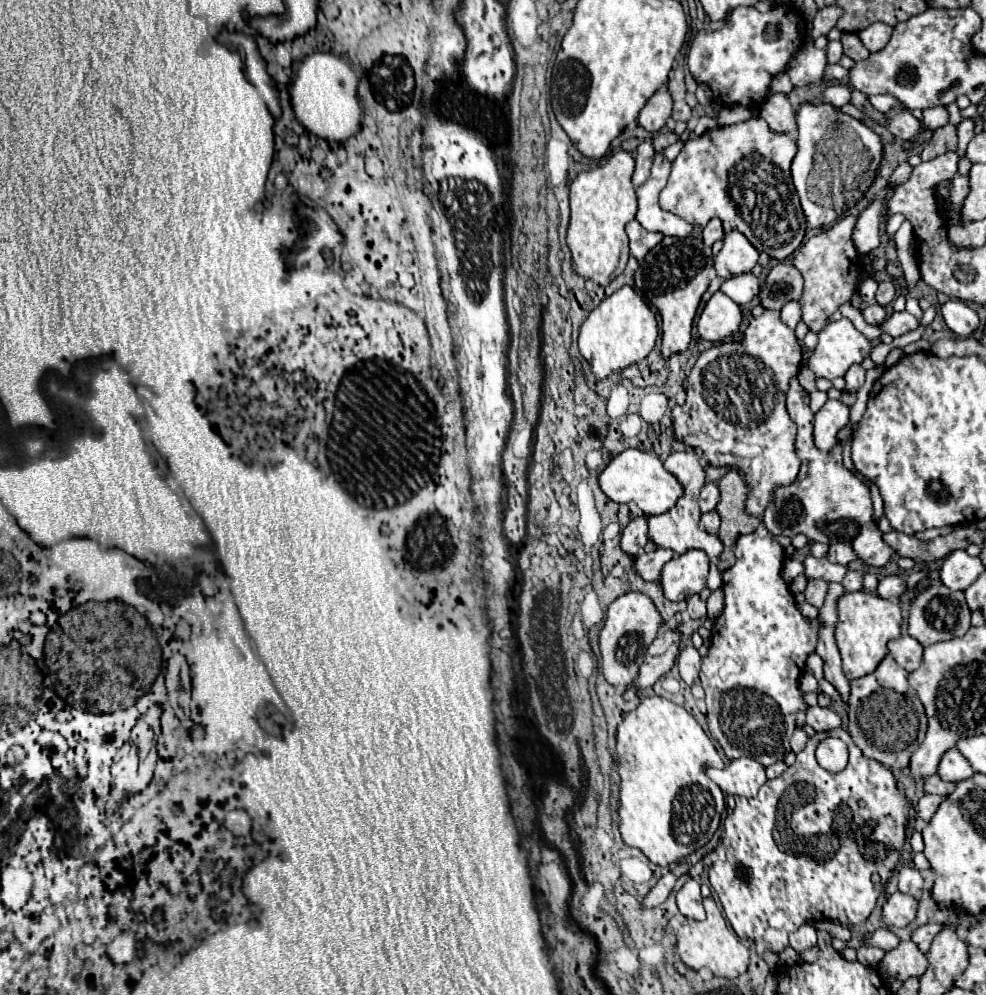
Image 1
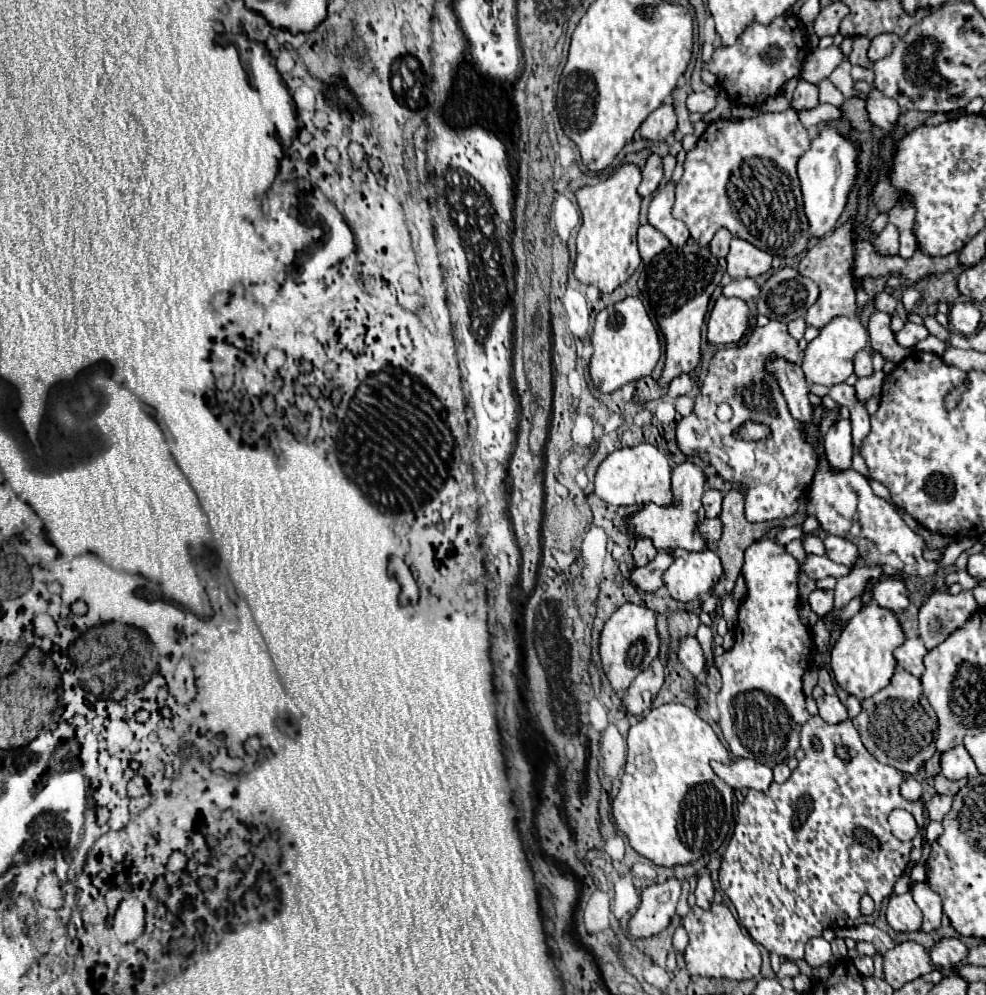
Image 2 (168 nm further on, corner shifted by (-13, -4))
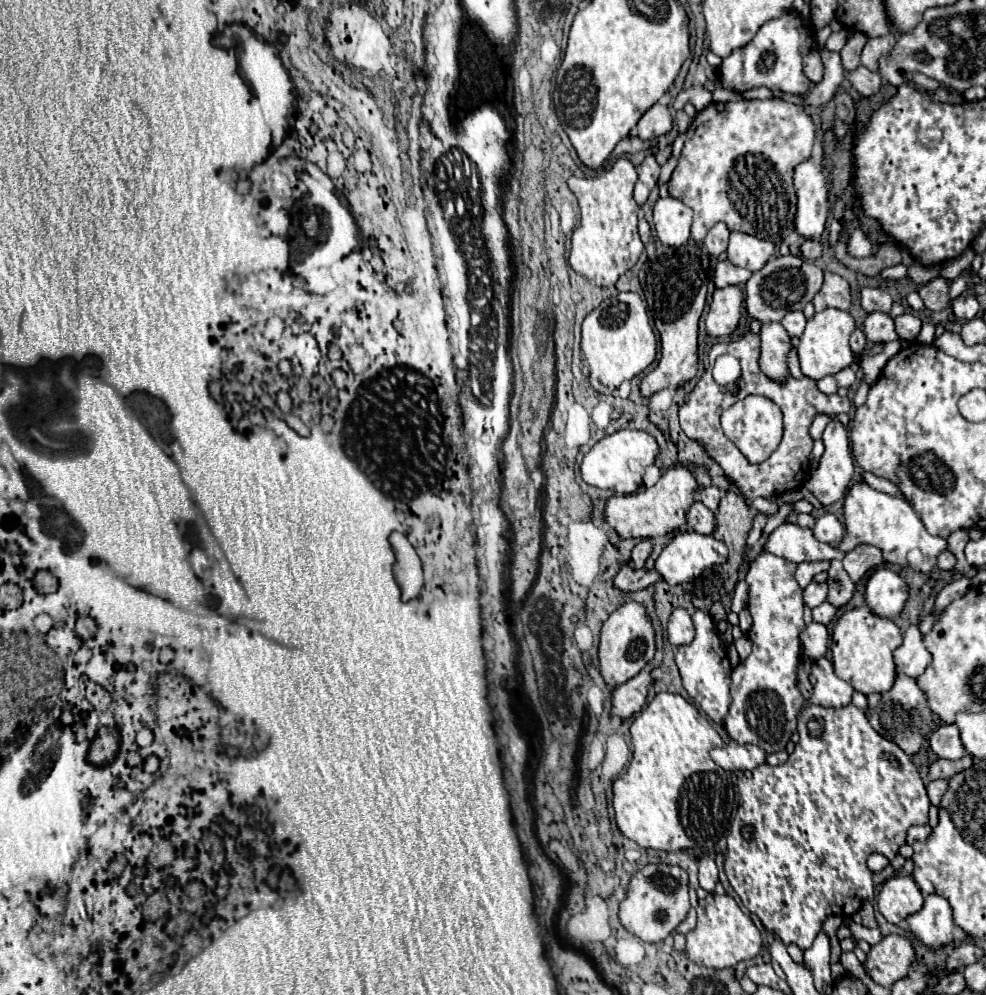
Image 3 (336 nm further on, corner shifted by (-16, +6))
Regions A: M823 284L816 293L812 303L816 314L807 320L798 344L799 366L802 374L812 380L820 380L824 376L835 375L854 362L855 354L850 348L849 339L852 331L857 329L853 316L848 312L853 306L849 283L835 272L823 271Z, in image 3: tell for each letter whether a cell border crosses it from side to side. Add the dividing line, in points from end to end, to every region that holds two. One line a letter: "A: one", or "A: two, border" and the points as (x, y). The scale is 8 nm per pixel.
A: two, border (847, 311), (836, 307), (826, 307), (816, 312)

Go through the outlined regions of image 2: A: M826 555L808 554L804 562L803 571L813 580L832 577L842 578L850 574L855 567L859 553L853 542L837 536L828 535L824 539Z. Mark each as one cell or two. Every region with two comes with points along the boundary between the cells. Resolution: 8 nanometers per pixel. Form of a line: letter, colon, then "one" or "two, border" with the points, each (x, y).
A: two, border (825, 555), (838, 563), (843, 563), (849, 569)

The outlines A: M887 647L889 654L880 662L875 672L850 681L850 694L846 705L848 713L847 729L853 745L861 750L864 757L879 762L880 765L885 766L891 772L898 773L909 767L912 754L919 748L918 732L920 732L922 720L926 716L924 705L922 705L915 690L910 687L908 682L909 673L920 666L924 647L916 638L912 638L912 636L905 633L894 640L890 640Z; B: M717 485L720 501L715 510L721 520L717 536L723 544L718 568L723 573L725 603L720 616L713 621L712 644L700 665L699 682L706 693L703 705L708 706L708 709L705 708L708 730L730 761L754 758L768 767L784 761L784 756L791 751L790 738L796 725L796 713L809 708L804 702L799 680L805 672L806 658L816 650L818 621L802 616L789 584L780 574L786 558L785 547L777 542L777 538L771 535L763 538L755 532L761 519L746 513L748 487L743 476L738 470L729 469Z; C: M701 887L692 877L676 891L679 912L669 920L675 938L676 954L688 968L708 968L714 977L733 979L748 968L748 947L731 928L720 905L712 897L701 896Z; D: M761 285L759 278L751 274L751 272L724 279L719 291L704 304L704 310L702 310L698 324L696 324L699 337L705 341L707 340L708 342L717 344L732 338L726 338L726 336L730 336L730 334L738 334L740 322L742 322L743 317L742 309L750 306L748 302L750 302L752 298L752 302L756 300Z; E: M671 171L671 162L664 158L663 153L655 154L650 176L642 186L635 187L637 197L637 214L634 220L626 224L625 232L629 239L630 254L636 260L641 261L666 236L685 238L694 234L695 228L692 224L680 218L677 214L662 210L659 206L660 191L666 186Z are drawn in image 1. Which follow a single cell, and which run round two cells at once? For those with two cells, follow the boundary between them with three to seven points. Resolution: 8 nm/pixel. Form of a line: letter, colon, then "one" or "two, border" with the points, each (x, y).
A: two, border (889, 652), (893, 659), (908, 673)
B: two, border (754, 532), (745, 533), (735, 541), (733, 547), (734, 561), (731, 566), (722, 572)
C: two, border (703, 899), (703, 919), (694, 919), (678, 912)
D: two, border (719, 291), (731, 297), (742, 308)
E: two, border (634, 219), (646, 229), (658, 231), (665, 236)

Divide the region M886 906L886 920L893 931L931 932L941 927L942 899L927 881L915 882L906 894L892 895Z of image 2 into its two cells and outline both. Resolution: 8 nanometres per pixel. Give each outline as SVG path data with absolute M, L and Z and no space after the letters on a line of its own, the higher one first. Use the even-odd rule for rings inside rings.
M927 881L913 883L910 892L922 911L923 921L920 928L922 932L931 932L941 927L944 915L941 896L932 890Z
M911 892L900 896L892 895L886 906L886 920L893 931L919 931L923 921L921 908L912 898Z

